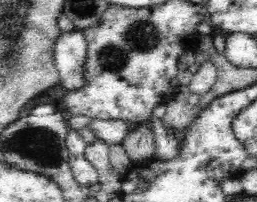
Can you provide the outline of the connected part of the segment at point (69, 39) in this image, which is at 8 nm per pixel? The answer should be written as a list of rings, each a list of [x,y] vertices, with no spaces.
[[[82,30],[60,33],[54,51],[61,85],[69,91],[85,87],[83,64],[87,57],[87,42]]]

